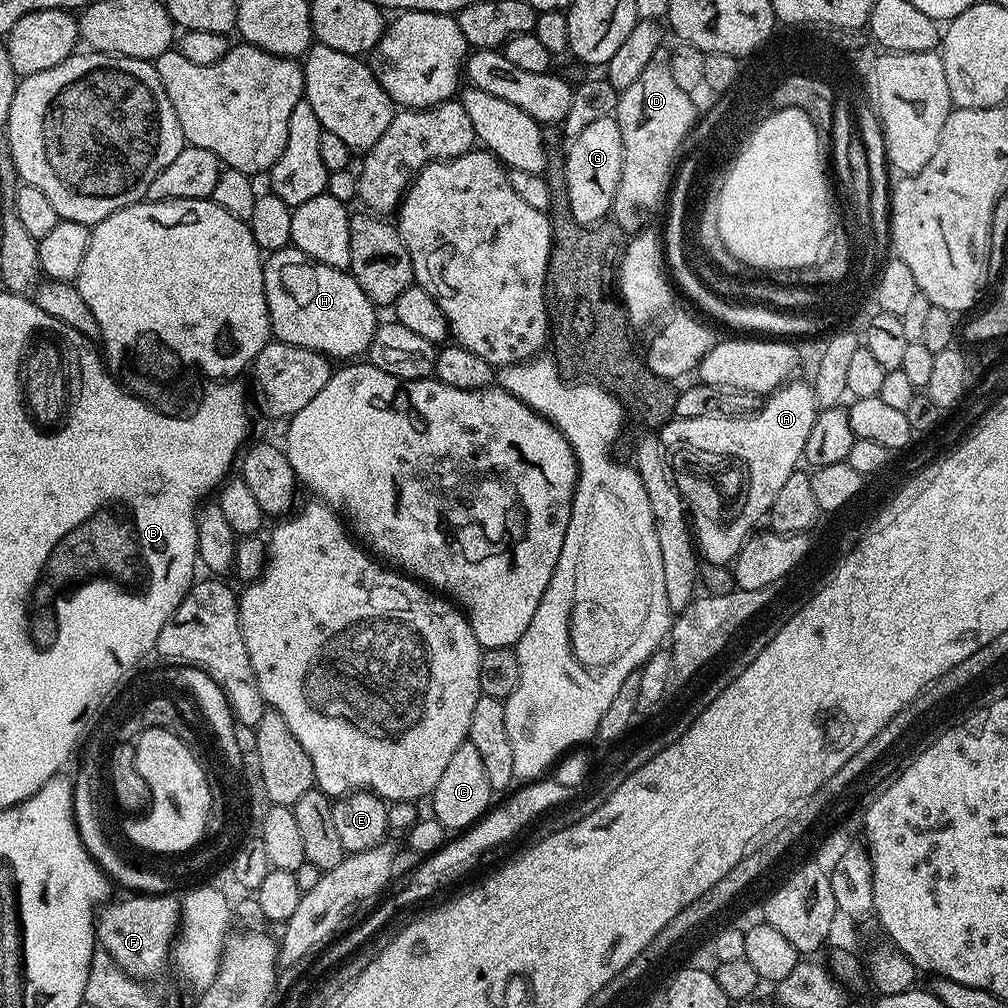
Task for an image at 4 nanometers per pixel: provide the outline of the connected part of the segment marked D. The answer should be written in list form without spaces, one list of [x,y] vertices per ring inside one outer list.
[[[661,50],[650,58],[646,70],[620,92],[615,117],[622,130],[622,178],[614,194],[610,213],[624,234],[635,234],[660,207],[665,207],[673,185],[674,169],[681,159],[680,147],[688,140],[698,121],[693,93],[681,90],[670,78],[668,52]]]

